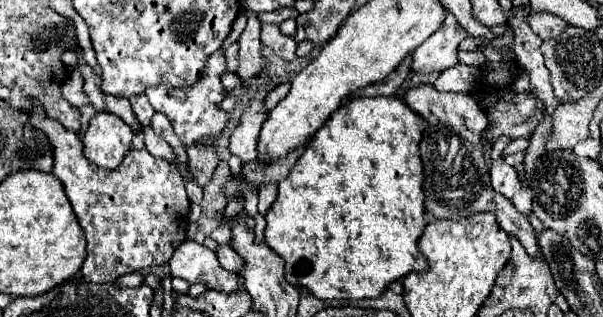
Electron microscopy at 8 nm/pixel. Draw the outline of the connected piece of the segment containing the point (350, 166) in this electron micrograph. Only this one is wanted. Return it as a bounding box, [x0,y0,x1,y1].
[266,96,428,300]

